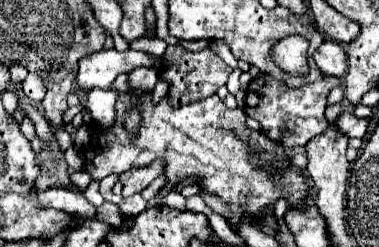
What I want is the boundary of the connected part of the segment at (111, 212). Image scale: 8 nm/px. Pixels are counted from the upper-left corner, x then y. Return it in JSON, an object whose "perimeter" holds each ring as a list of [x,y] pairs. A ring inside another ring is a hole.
{"perimeter":[[[105,202],[101,208],[97,208],[97,218],[101,222],[107,222],[107,224],[115,226],[115,228],[121,226],[121,222],[123,222],[123,214],[121,214],[119,206],[111,204],[111,202]]]}

